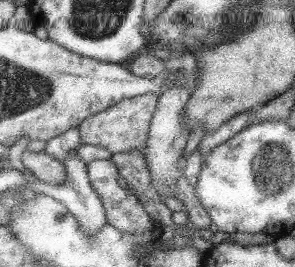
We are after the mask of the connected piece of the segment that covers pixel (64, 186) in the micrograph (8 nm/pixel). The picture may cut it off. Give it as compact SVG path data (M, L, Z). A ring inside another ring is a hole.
M68 150L62 163L65 169L64 180L58 185L46 184L38 189L38 193L59 201L91 237L106 222L100 198L88 182L86 163L80 161L76 153Z

